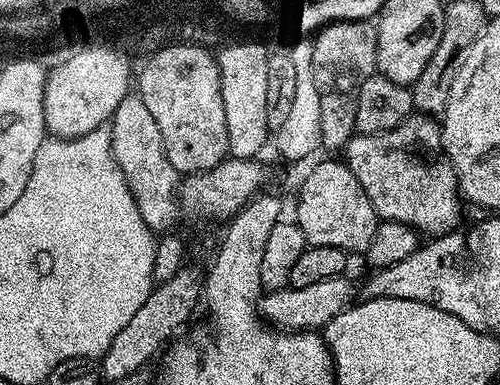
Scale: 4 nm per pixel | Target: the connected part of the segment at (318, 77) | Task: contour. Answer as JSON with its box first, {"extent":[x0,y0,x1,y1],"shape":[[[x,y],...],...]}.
{"extent":[312,21,378,153],"shape":[[[370,21],[332,23],[318,31],[312,40],[315,47],[312,58],[313,90],[320,95],[321,146],[330,150],[327,152],[338,153],[356,134],[356,101],[360,97],[360,85],[369,75],[375,74],[378,66],[378,28]]]}

